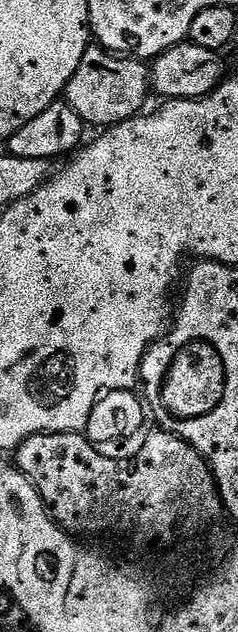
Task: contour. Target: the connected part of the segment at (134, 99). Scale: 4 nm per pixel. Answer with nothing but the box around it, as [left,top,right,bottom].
[64,45,151,129]

